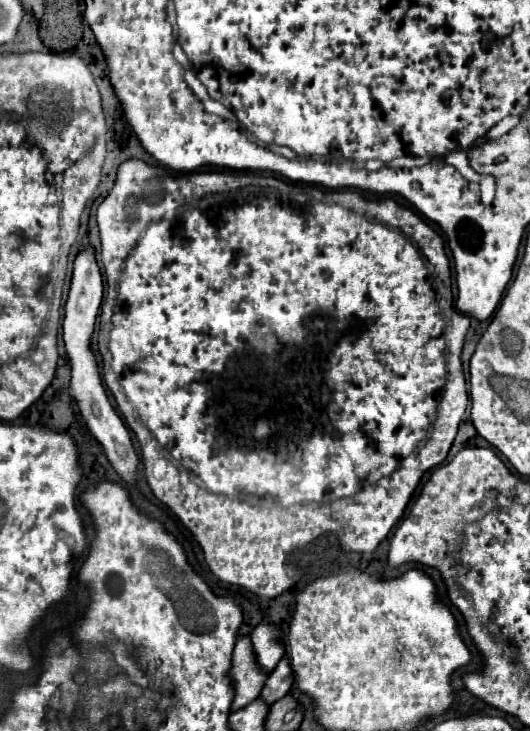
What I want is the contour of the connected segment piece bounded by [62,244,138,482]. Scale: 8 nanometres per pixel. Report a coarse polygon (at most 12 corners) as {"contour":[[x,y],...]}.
{"contour":[[94,246],[78,252],[62,326],[72,396],[126,482],[138,466],[90,348],[102,302]]}

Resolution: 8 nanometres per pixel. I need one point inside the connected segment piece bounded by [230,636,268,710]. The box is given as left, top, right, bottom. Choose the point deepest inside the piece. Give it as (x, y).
(248, 679)

